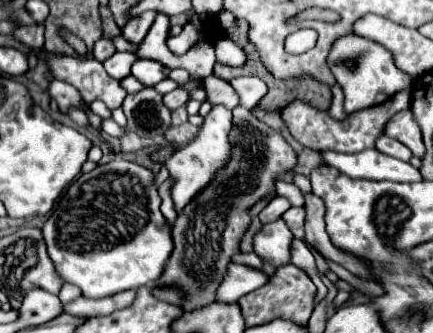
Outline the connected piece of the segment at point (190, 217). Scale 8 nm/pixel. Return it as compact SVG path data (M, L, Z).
M244 106L234 108L234 126L230 130L232 160L226 170L222 170L216 180L178 214L172 228L174 250L166 262L160 276L160 284L182 284L188 288L188 304L184 310L194 310L214 302L212 292L220 284L220 278L230 262L230 256L238 252L240 238L250 224L250 208L268 192L274 190L274 180L280 172L292 170L296 164L296 154L288 142L276 134L266 124L258 122L250 110Z

